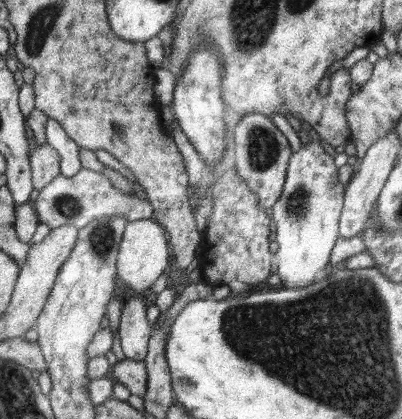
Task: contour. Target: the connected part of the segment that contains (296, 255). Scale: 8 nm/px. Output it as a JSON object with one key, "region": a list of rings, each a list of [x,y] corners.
{"region":[[[311,139],[291,154],[286,180],[280,198],[271,208],[275,222],[277,252],[274,259],[281,287],[299,289],[315,281],[317,273],[329,264],[329,255],[340,236],[339,219],[346,186],[338,180],[334,154],[326,146]]]}

